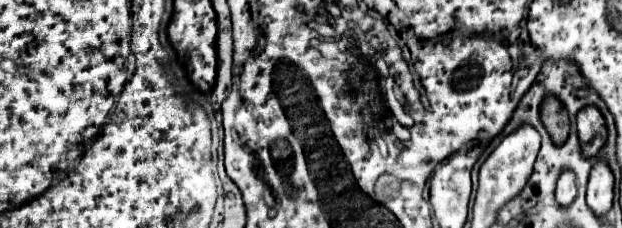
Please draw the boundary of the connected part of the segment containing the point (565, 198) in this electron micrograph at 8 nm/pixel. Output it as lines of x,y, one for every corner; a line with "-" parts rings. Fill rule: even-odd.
565,171
561,173
559,181
557,181
557,191
555,191
555,199
561,207
569,207
573,203
573,199
577,197
577,187
575,187
575,175

